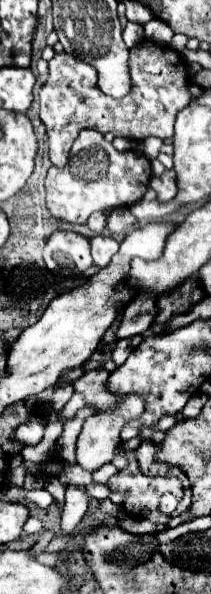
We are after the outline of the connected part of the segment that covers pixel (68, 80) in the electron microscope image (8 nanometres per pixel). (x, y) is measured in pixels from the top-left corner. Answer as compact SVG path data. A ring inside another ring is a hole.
M142 40L134 48L130 48L132 88L120 100L104 96L96 88L94 68L72 54L56 54L48 62L48 68L48 80L38 92L40 120L44 122L48 134L48 156L56 168L64 168L68 164L74 138L84 128L94 128L100 134L112 132L114 136L122 136L136 142L148 136L158 136L162 140L170 138L174 132L176 114L186 108L194 98L190 92L184 58L176 50L154 44L150 40Z

